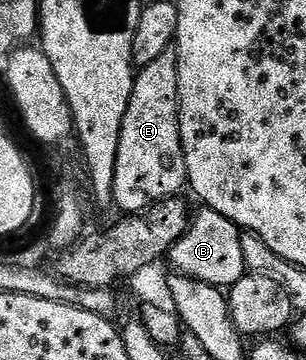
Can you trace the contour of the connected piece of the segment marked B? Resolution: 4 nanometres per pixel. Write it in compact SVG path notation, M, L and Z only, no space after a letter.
M202 206L201 212L194 214L189 221L187 233L175 241L169 251L168 262L173 262L172 270L179 275L186 275L188 279L203 281L212 287L228 289L247 273L245 258L243 257L242 230L236 227L223 213L215 213L215 209Z

